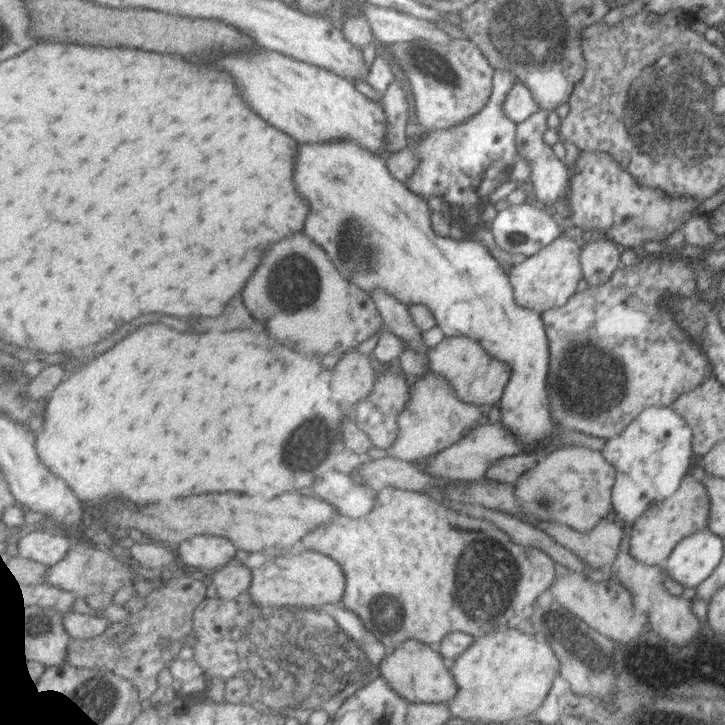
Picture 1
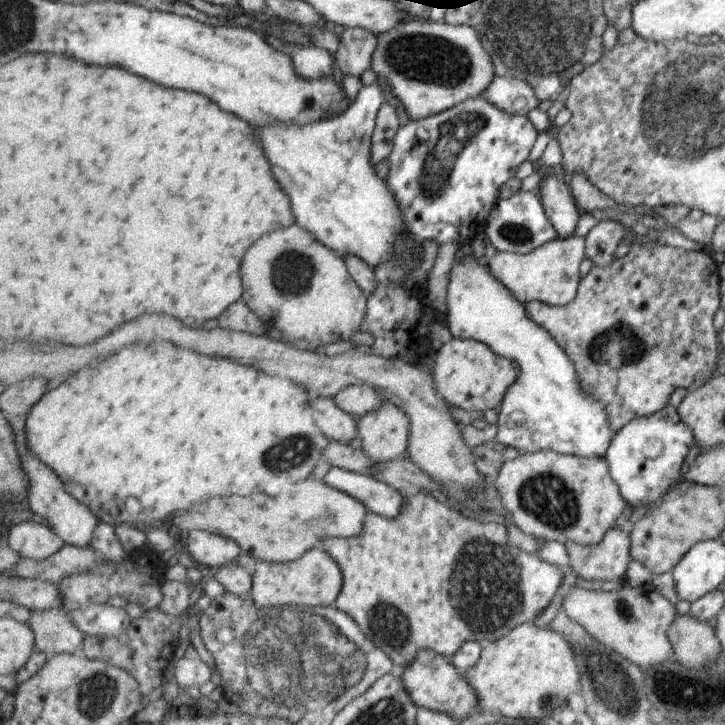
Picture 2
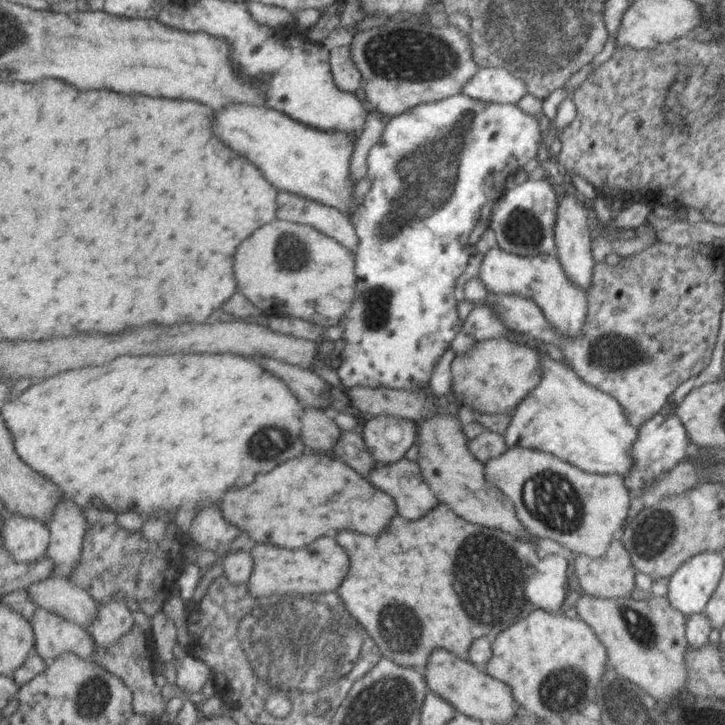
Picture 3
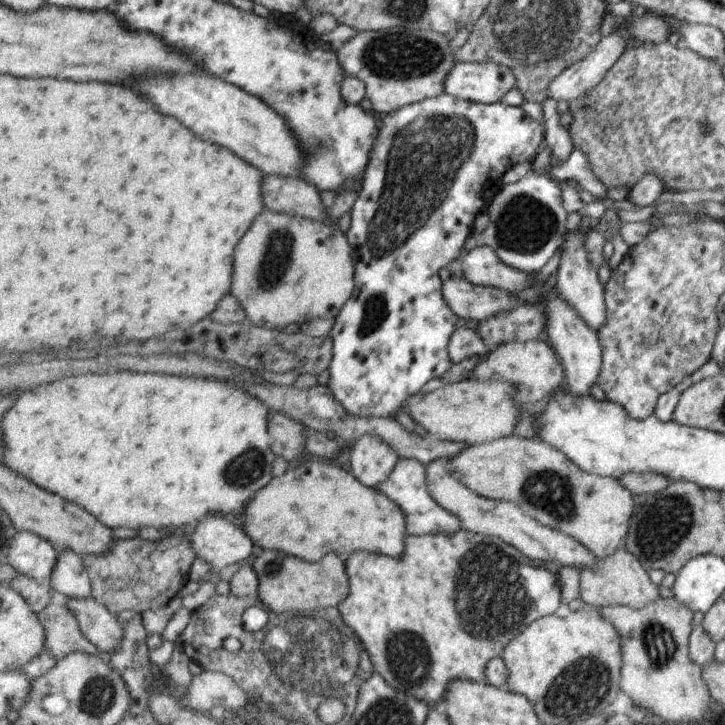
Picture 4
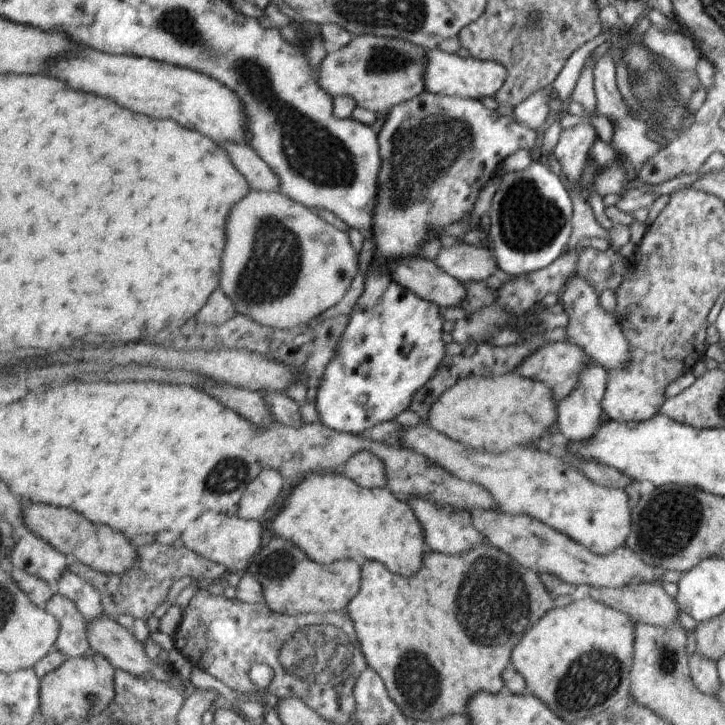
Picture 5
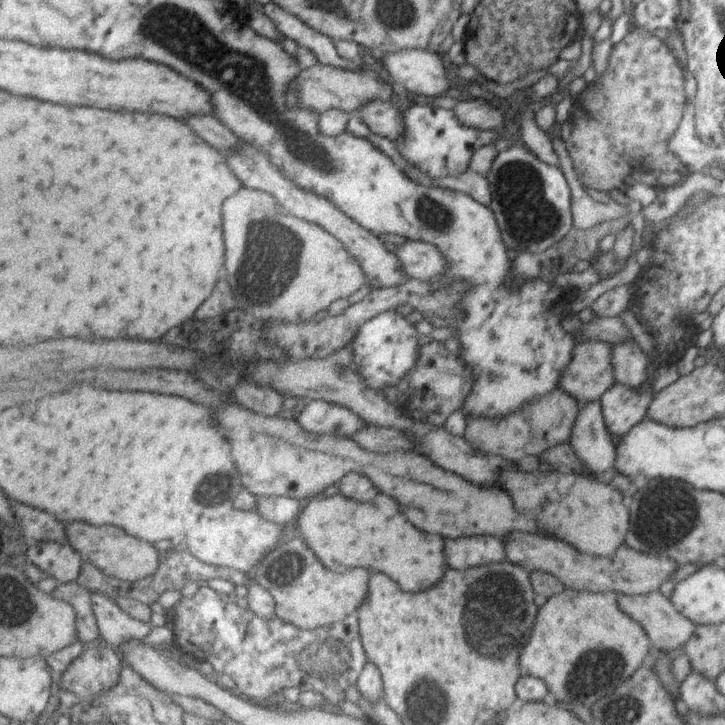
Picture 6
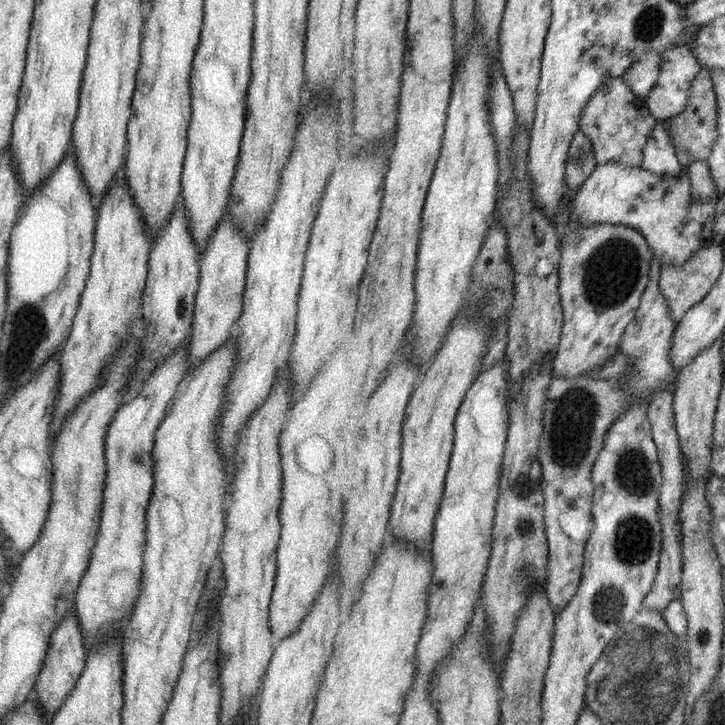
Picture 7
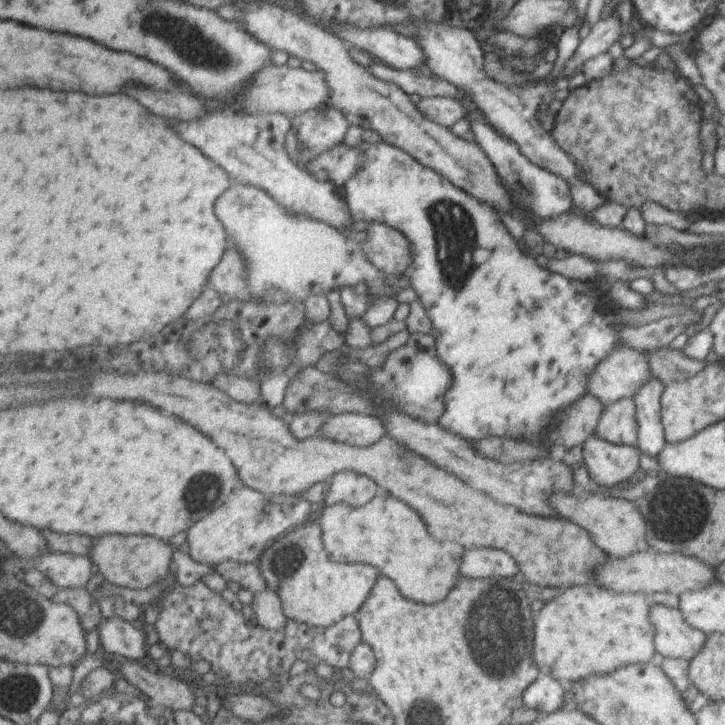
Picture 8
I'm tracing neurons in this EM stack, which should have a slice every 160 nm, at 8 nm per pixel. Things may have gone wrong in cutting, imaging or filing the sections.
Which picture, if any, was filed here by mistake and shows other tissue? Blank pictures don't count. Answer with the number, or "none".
7

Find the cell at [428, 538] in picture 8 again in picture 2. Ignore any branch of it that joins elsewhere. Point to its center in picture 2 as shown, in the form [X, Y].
[280, 529]

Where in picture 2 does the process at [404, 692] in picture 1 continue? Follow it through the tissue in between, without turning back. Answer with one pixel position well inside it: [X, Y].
[434, 682]

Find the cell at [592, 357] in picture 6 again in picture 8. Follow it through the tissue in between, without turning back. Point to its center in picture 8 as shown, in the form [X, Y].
[626, 372]

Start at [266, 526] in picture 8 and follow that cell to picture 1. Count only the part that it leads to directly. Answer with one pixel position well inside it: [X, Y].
[201, 552]

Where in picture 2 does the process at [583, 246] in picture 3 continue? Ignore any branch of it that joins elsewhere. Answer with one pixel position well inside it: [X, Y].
[557, 201]

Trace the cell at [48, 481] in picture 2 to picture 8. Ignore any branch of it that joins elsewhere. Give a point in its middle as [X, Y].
[127, 640]

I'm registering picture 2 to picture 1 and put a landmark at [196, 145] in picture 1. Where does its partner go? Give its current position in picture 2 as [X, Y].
[196, 150]

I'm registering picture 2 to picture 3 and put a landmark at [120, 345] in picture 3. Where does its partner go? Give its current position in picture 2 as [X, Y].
[124, 347]

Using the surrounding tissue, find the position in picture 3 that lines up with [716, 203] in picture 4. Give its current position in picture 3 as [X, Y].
[717, 206]

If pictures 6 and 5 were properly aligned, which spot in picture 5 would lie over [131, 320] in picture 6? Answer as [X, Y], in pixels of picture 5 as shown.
[125, 322]

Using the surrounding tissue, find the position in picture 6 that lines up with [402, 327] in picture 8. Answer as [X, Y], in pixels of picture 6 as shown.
[401, 332]

